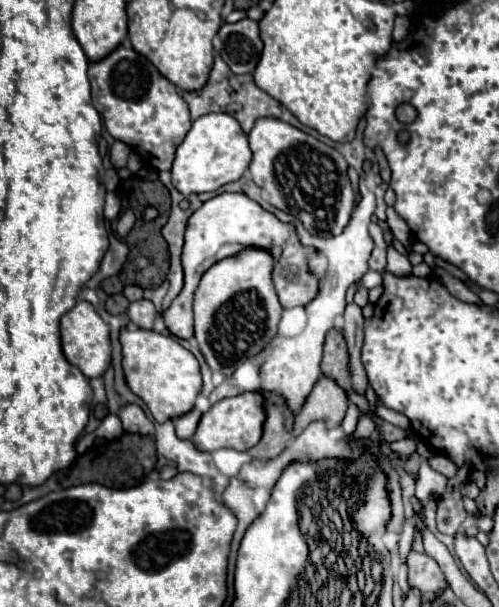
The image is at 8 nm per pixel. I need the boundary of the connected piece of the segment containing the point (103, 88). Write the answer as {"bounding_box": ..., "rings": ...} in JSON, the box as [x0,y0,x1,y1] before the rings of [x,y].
{"bounding_box":[89,47,191,171],"rings":[[[117,47],[107,57],[89,63],[93,107],[101,113],[107,131],[127,143],[135,153],[159,171],[171,169],[175,151],[191,129],[187,104],[155,65],[133,49]]]}

